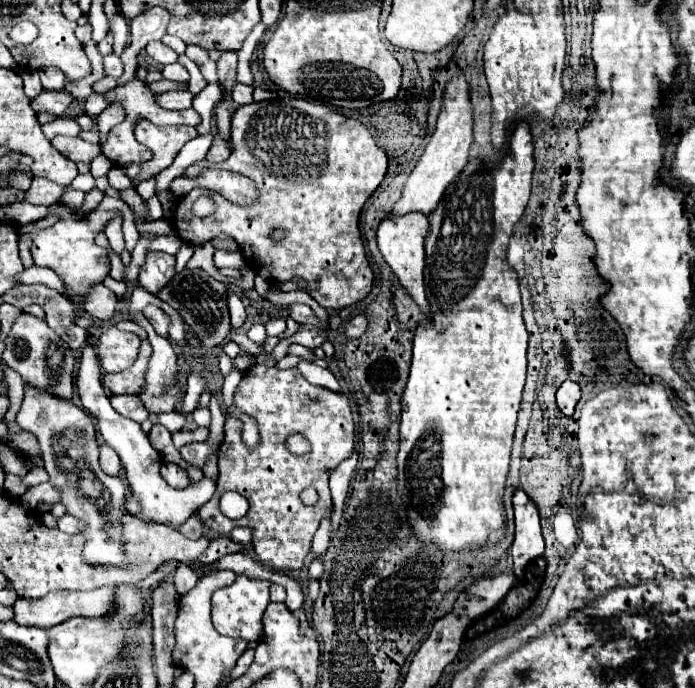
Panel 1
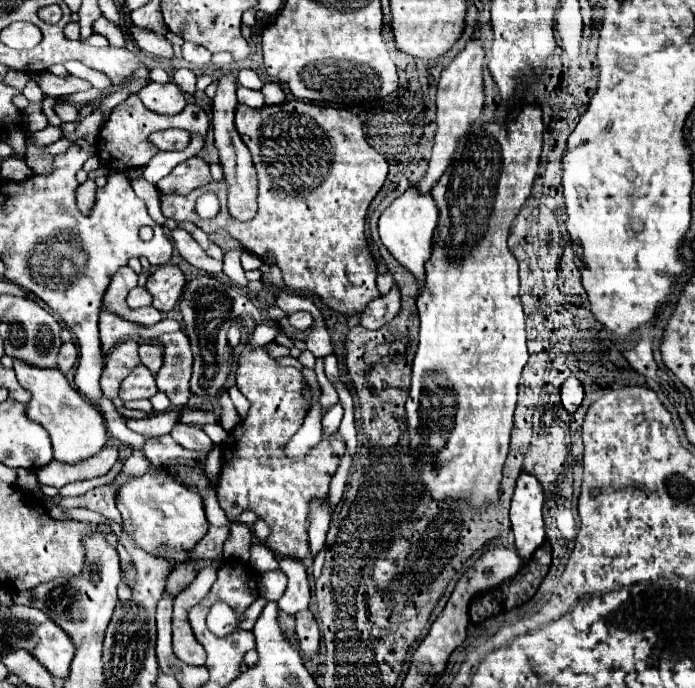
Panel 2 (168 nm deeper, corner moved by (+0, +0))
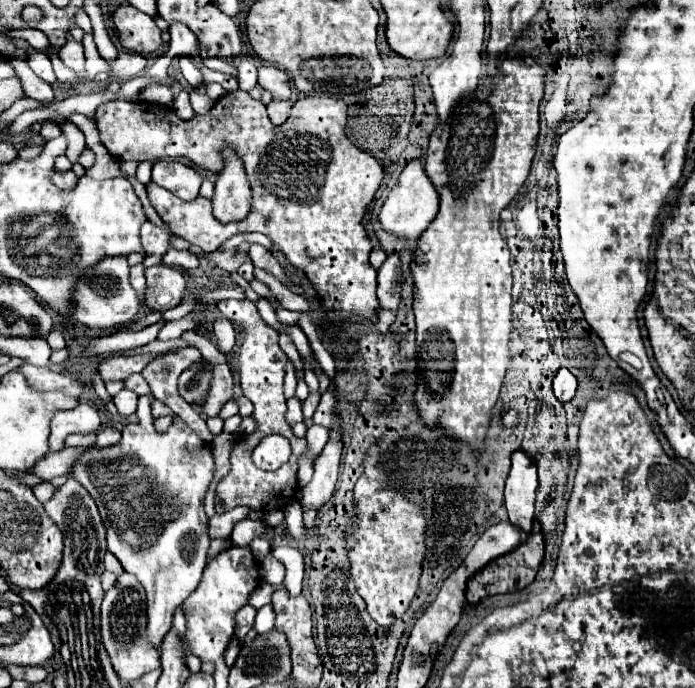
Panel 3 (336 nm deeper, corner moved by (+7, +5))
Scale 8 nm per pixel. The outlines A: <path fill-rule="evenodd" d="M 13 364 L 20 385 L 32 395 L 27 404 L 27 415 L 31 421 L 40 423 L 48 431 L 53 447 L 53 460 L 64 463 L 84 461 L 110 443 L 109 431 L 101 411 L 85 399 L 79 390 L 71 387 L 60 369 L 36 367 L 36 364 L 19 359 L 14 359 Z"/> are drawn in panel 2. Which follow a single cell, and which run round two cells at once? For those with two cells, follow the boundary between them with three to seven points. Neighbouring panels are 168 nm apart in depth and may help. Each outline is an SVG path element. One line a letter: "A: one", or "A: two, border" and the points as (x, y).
A: one

